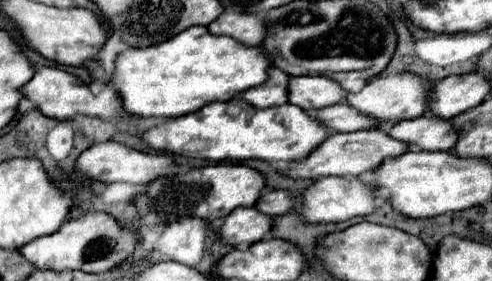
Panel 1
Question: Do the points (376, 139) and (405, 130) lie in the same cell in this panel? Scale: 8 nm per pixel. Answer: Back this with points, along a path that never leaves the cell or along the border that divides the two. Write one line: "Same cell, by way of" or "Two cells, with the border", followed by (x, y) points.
Two cells, with the border (386, 128), (388, 135), (390, 137), (393, 137), (398, 141), (403, 141), (405, 144), (411, 145), (412, 149)

